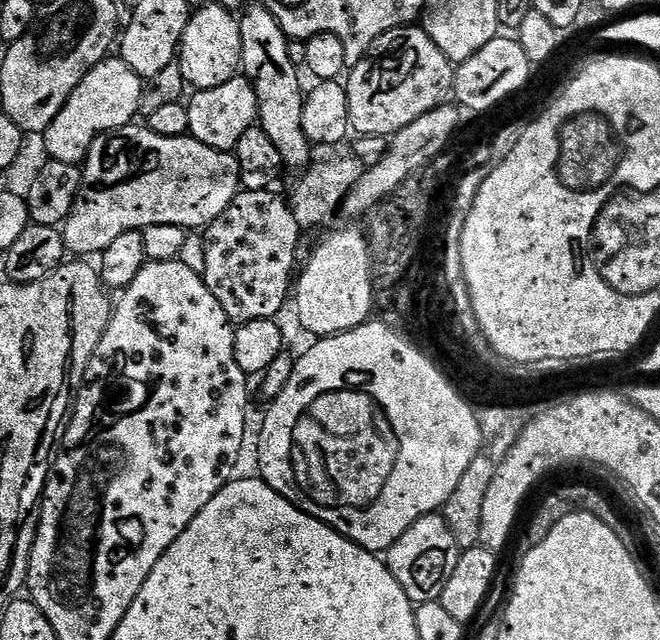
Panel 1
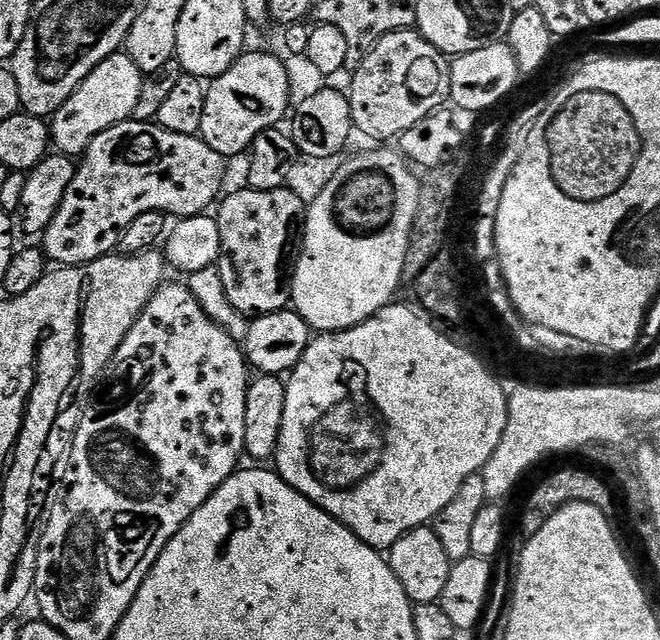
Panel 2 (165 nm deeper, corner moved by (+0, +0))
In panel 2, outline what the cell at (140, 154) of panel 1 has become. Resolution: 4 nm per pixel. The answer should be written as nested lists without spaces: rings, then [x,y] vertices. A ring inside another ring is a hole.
[[[124,120],[90,142],[54,222],[43,234],[42,251],[60,266],[89,264],[119,245],[126,226],[138,214],[163,212],[183,218],[207,213],[221,199],[224,164],[225,157],[210,150],[199,136],[167,132],[146,120]]]

